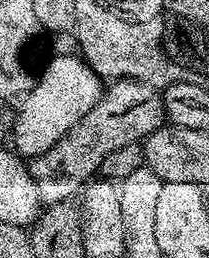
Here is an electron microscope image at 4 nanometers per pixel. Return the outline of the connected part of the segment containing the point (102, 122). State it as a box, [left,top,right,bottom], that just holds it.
[28,79,165,204]

